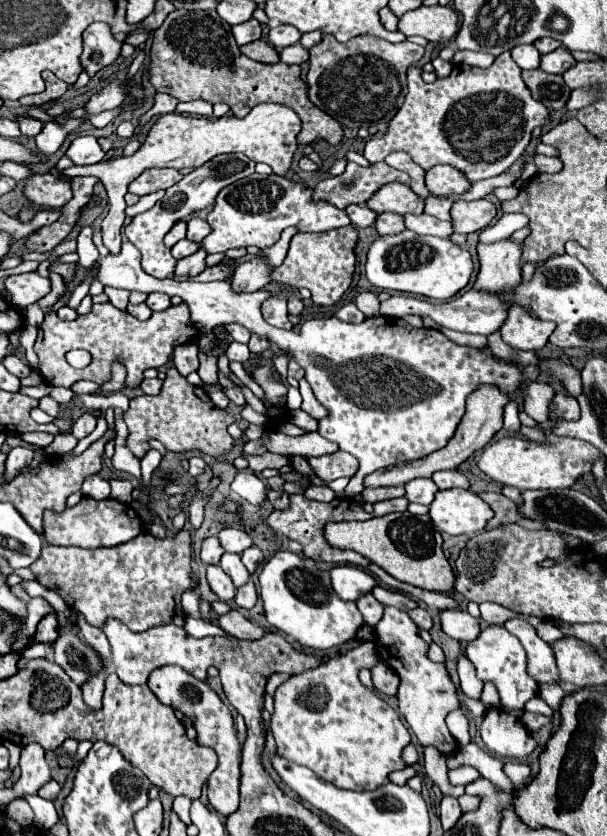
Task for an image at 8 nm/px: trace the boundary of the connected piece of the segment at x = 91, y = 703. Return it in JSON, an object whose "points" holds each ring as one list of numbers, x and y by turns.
{"points":[[100,673,98,677,90,677,90,681,86,681,86,683,82,685,84,703,86,703,90,709,94,709,94,711,98,711,98,709,102,707,102,691,104,691,104,679,106,679,106,675,104,675,104,673]]}

